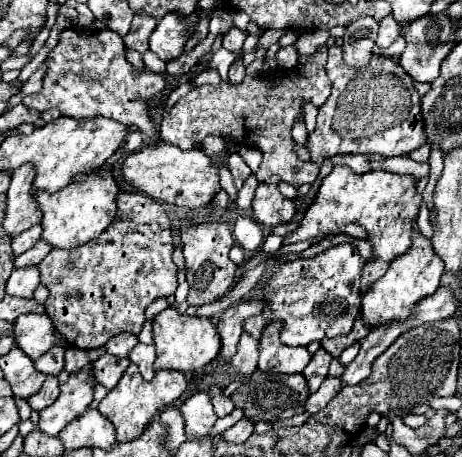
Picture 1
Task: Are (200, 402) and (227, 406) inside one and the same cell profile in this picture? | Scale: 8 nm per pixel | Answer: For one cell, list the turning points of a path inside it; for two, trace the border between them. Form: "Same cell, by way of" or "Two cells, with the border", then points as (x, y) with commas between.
Two cells, with the border (207, 391), (210, 395), (212, 404), (214, 405), (214, 410), (216, 411), (216, 414), (219, 417)

